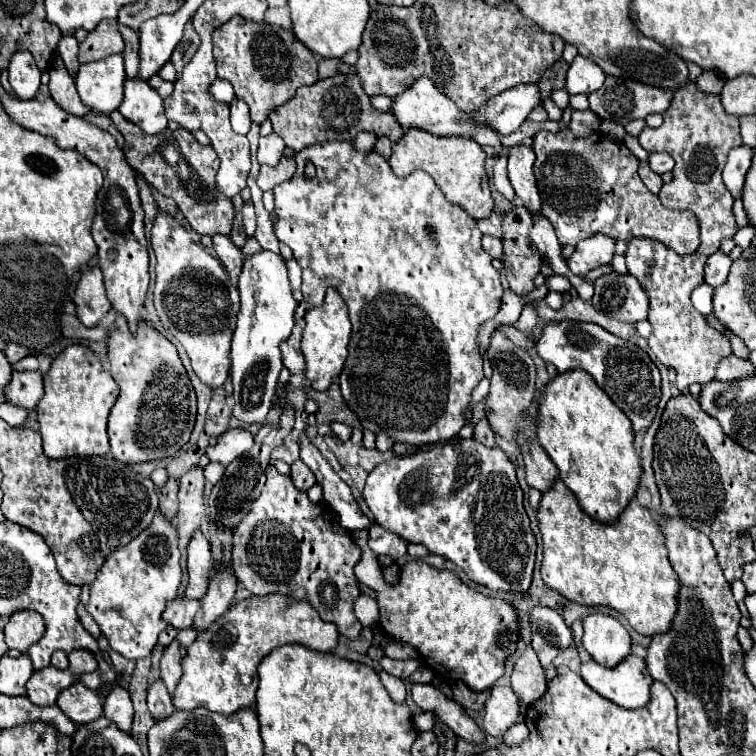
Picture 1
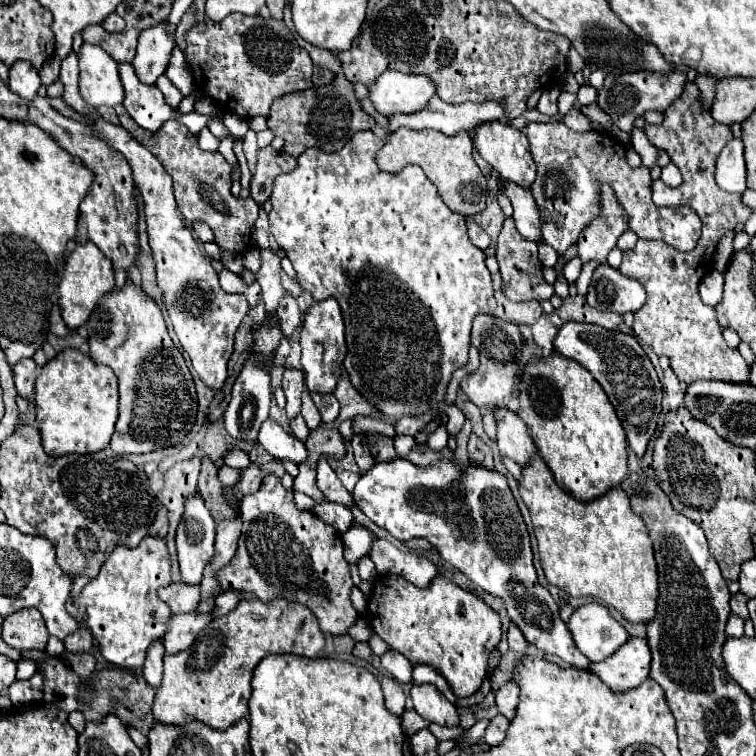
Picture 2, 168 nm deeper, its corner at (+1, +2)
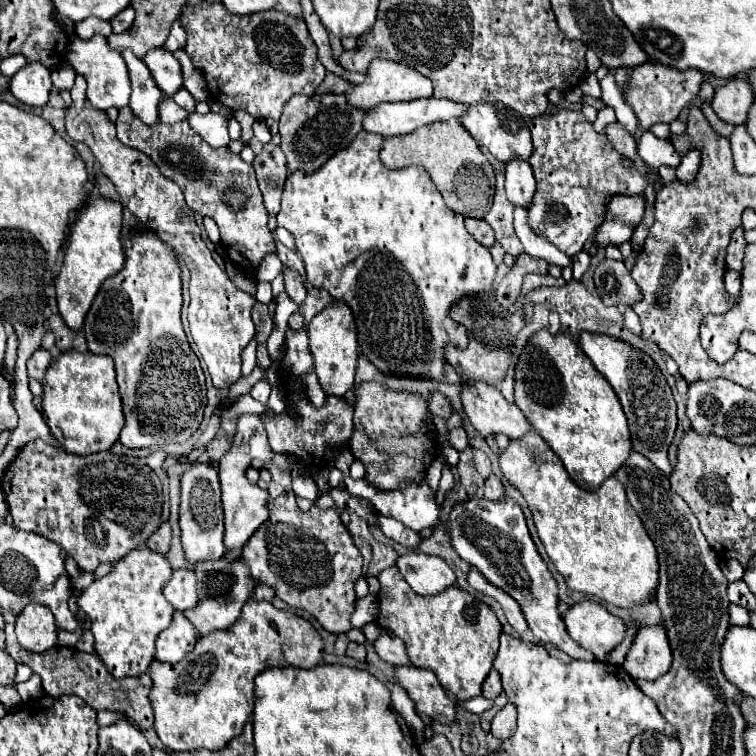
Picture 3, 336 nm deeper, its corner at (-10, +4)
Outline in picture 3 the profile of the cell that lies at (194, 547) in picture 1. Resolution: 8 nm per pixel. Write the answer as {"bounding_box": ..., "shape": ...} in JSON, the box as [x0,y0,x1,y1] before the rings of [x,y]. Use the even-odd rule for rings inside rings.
{"bounding_box":[180,465,226,565],"shape":[[[196,465],[182,475],[182,503],[180,503],[182,547],[190,565],[200,561],[216,561],[226,555],[224,549],[224,517],[220,501],[218,473],[210,465]]]}

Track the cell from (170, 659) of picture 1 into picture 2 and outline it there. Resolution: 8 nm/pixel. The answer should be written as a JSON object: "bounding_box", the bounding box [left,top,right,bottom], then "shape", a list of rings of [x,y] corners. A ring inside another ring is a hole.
{"bounding_box":[163,611,213,655],"shape":[[[199,611],[173,613],[169,621],[169,631],[163,637],[165,653],[167,655],[179,653],[189,645],[193,645],[197,633],[203,631],[211,621],[213,621],[211,613],[199,613]]]}

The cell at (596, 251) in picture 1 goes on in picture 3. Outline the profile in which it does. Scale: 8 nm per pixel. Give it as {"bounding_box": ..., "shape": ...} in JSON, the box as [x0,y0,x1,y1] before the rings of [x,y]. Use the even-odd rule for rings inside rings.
{"bounding_box":[594,195,644,247],"shape":[[[610,195],[606,207],[606,215],[600,221],[596,229],[594,243],[596,247],[618,247],[620,243],[630,241],[634,227],[644,217],[644,195],[632,197],[632,195]]]}

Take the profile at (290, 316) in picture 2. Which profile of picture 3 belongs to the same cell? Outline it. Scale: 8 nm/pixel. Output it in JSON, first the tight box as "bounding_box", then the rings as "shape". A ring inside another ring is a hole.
{"bounding_box":[284,269,306,305],"shape":[[[286,269],[284,271],[284,281],[286,281],[286,293],[288,297],[296,303],[296,305],[302,305],[304,299],[306,299],[306,287],[302,283],[302,277],[298,271],[294,269]]]}

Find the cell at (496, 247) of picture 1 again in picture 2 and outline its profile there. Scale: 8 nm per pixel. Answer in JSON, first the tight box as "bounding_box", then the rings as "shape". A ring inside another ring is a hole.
{"bounding_box":[467,219,491,251],"shape":[[[467,219],[467,233],[469,233],[469,239],[471,239],[471,243],[473,243],[475,247],[479,247],[479,249],[485,251],[485,249],[491,245],[489,235],[487,235],[473,219]]]}

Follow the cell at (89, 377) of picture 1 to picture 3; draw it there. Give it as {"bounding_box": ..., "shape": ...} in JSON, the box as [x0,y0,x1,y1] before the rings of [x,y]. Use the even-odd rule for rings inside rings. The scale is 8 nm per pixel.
{"bounding_box":[42,351,124,455],"shape":[[[64,351],[50,363],[44,379],[42,409],[46,423],[58,445],[74,455],[90,455],[108,451],[124,427],[122,399],[116,383],[116,369],[112,357],[80,351]]]}

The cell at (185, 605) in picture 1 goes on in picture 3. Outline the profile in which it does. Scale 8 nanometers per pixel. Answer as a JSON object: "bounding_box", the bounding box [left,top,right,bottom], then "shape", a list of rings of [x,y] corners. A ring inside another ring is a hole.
{"bounding_box":[162,569,200,611],"shape":[[[176,569],[162,591],[164,597],[180,611],[196,607],[196,603],[200,603],[198,583],[192,569]]]}

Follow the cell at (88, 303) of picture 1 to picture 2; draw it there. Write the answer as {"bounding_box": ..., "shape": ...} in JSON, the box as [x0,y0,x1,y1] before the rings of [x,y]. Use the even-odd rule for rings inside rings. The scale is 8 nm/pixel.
{"bounding_box":[59,241,115,329],"shape":[[[87,241],[83,245],[77,245],[65,265],[63,265],[63,273],[61,273],[61,279],[59,279],[59,307],[61,307],[61,317],[65,321],[65,325],[69,329],[77,329],[81,327],[87,319],[89,319],[89,313],[93,313],[97,301],[113,291],[115,287],[115,279],[113,279],[113,263],[109,261],[109,257],[105,257],[101,253],[101,249]]]}

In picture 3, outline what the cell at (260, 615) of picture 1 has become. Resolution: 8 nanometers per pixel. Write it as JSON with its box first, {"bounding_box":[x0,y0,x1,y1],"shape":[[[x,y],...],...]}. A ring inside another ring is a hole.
{"bounding_box":[150,599,324,751],"shape":[[[250,599],[242,607],[240,619],[228,629],[212,631],[210,635],[204,635],[198,639],[196,647],[180,661],[180,663],[160,663],[154,661],[150,665],[150,677],[154,681],[154,687],[150,691],[150,701],[154,707],[154,729],[166,749],[170,751],[194,751],[200,747],[206,747],[210,751],[222,749],[228,741],[238,737],[242,733],[244,723],[248,721],[248,715],[252,715],[254,707],[254,677],[272,667],[286,667],[294,665],[300,669],[314,667],[322,663],[324,655],[324,641],[318,633],[318,629],[304,617],[286,611],[276,609],[268,601],[254,601]]]}

